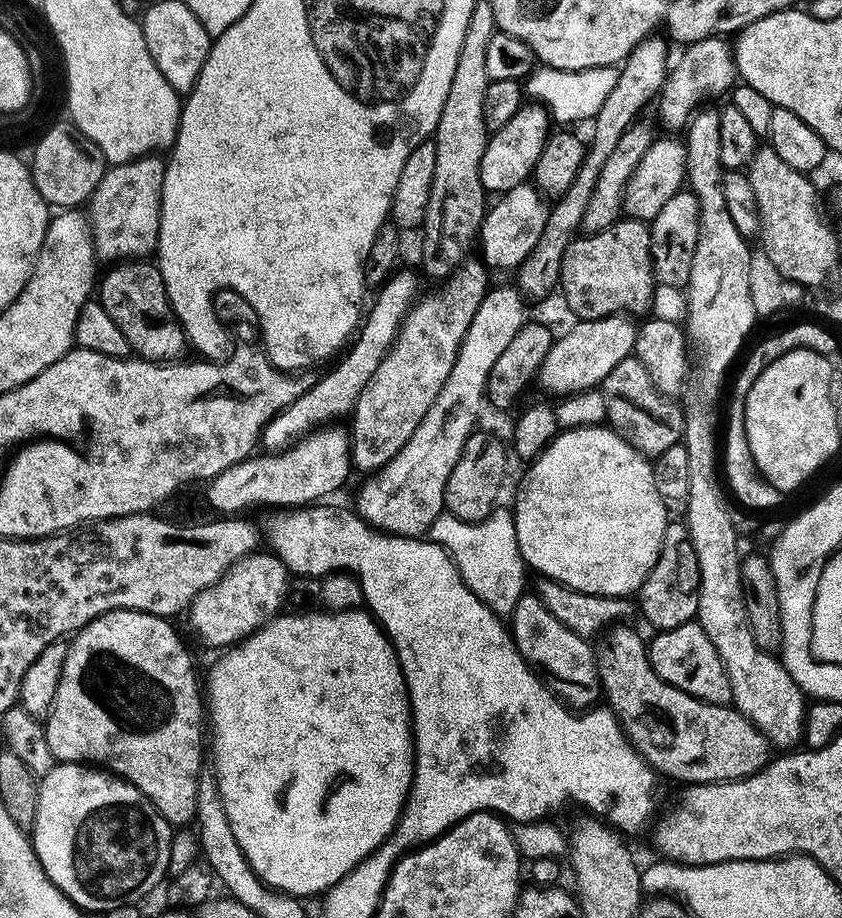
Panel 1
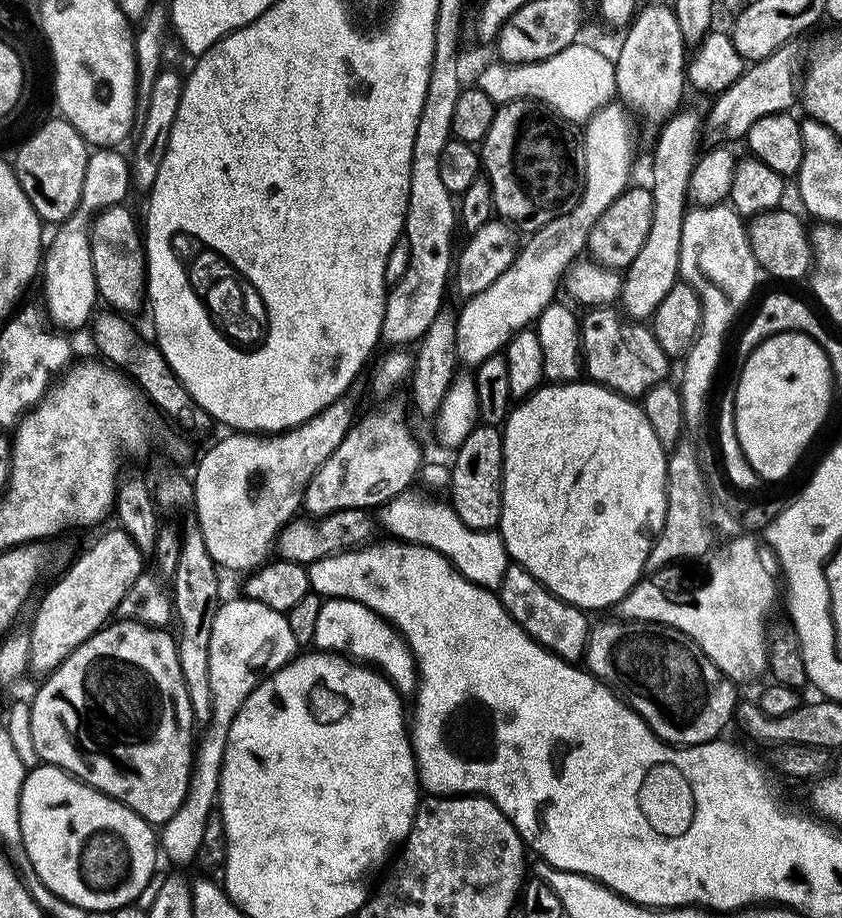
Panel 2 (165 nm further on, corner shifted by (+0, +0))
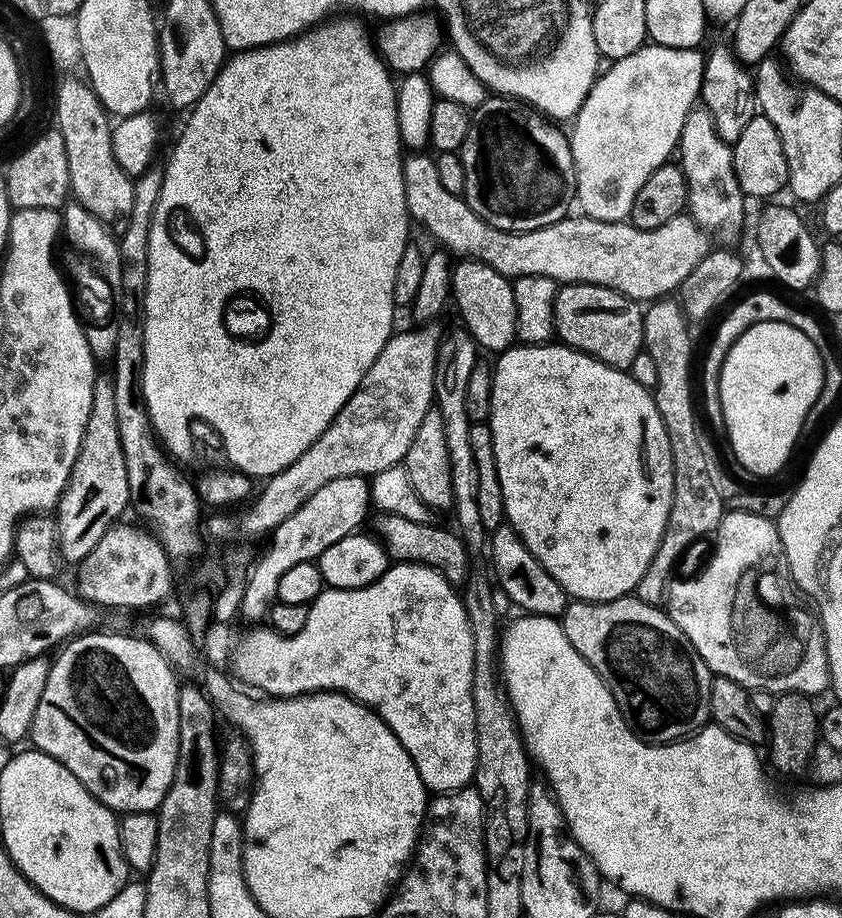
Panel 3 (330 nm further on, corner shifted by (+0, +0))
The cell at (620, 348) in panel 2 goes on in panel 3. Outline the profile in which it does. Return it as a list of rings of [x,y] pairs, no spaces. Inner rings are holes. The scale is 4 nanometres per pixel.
[[[566,284],[556,293],[556,336],[559,343],[587,356],[593,356],[619,372],[628,372],[634,358],[645,351],[645,309],[637,301],[606,286]]]

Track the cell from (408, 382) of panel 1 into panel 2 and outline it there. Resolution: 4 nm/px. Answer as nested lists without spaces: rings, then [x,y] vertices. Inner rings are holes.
[[[400,398],[381,403],[384,405],[361,424],[360,421],[353,423],[342,446],[318,470],[304,495],[303,511],[309,517],[321,518],[338,511],[380,510],[415,485],[412,483],[417,482],[422,471],[420,444],[412,437],[412,428],[408,425],[409,405],[396,399]]]

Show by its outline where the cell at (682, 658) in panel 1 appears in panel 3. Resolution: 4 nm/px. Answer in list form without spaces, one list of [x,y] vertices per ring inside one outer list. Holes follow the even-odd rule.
[[[625,598],[605,604],[588,604],[578,600],[569,603],[562,623],[566,638],[570,638],[570,646],[574,646],[574,650],[578,650],[586,662],[590,662],[590,666],[611,690],[620,711],[641,733],[649,732],[644,734],[662,744],[675,744],[678,740],[695,736],[712,724],[710,690],[714,674],[703,658],[692,651],[691,642],[663,607],[647,604],[639,598]]]

